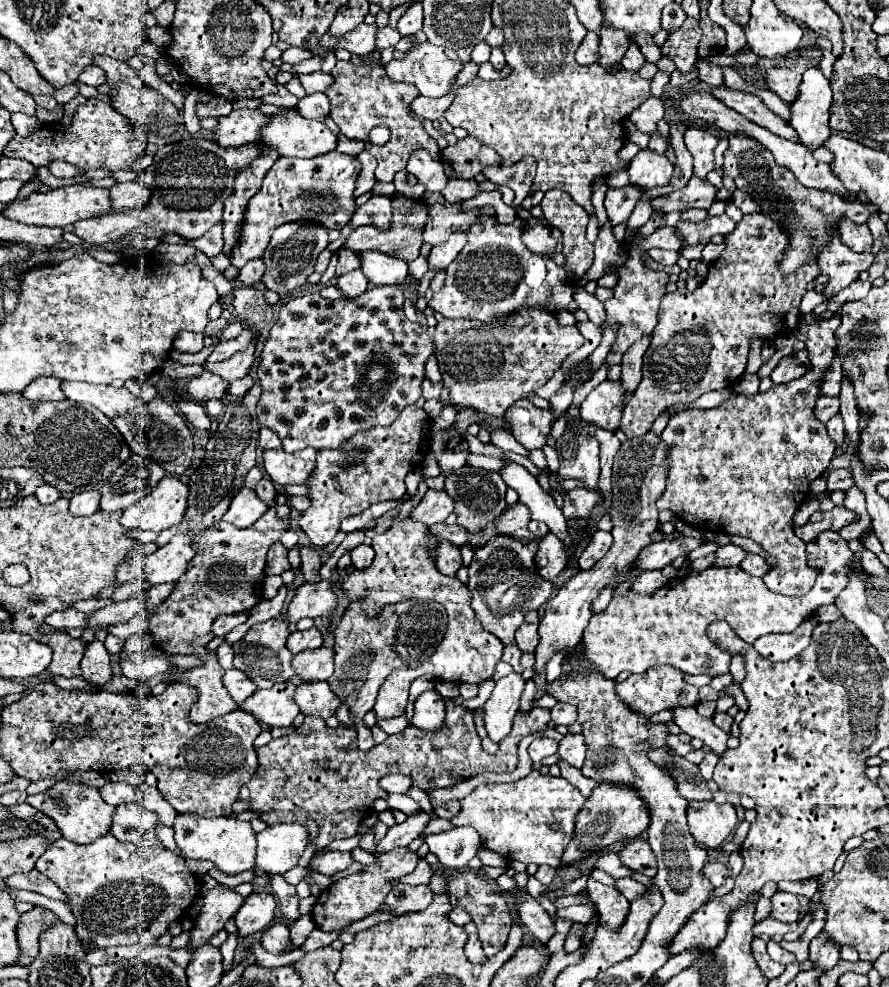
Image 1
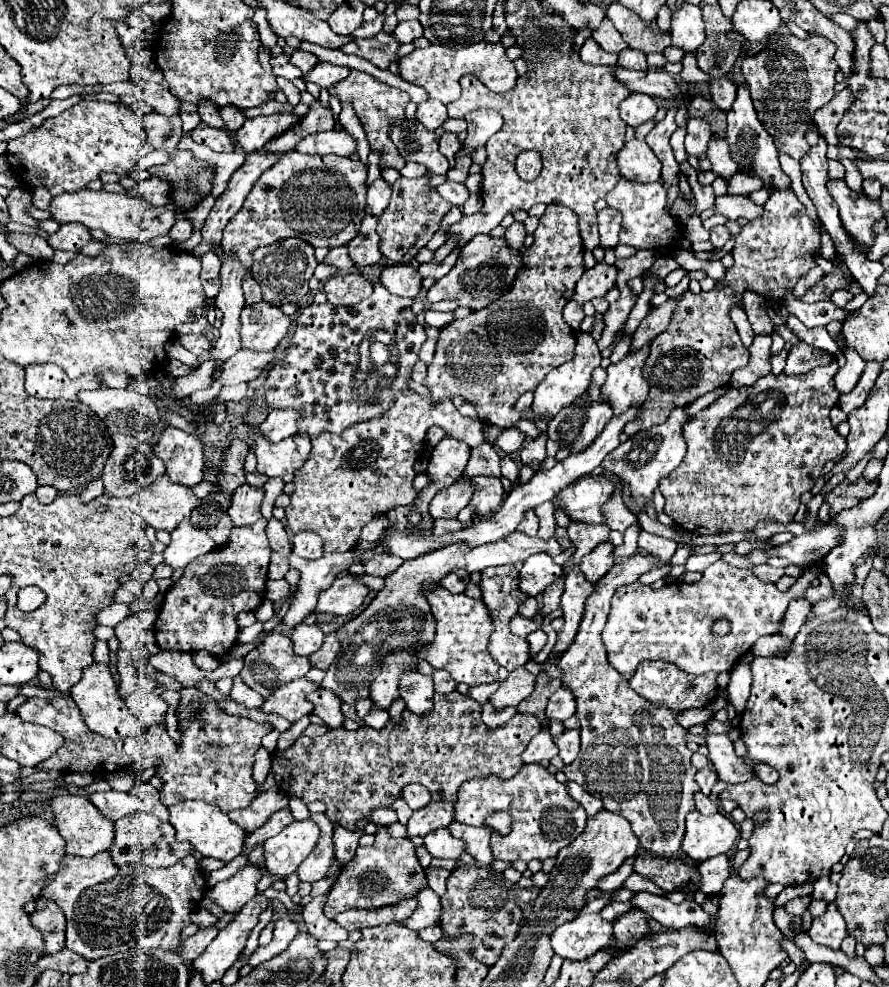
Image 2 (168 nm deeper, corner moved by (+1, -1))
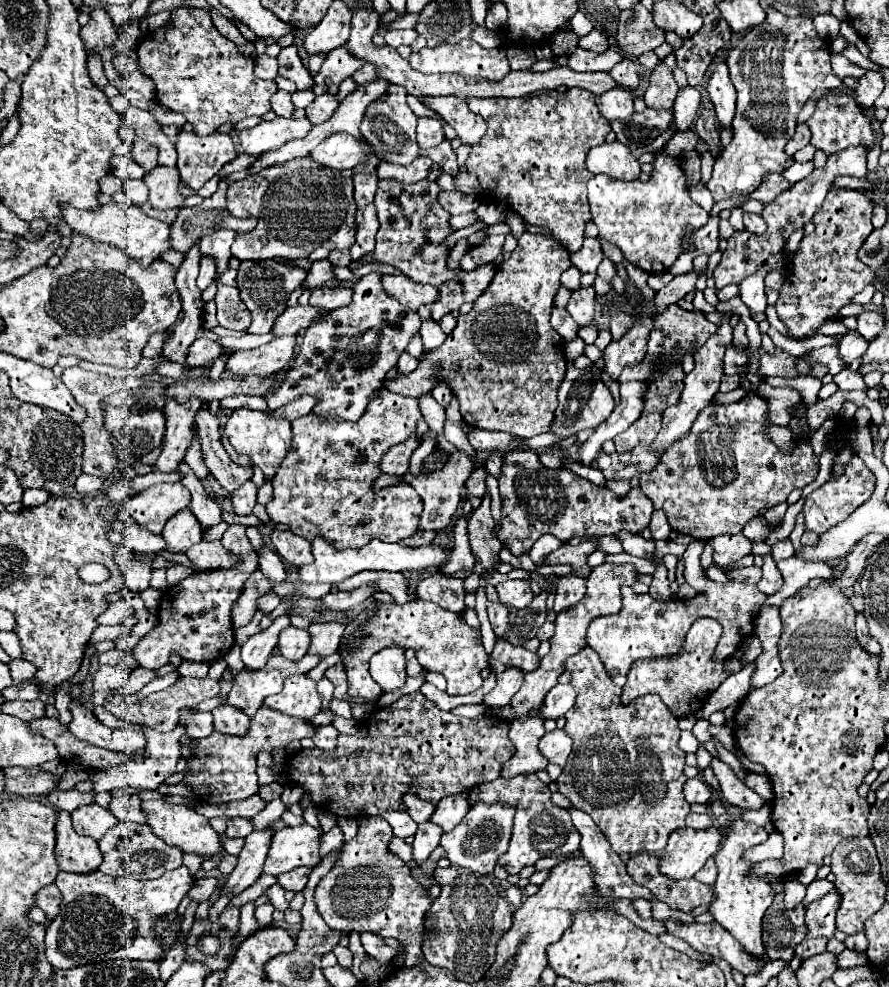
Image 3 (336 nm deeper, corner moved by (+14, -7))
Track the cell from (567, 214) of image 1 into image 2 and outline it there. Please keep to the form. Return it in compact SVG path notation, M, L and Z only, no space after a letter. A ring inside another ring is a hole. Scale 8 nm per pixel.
M551 203L547 205L541 223L537 231L533 233L535 243L533 247L525 249L525 271L519 275L519 283L491 303L491 307L485 307L483 311L473 311L465 319L453 319L445 327L441 327L439 339L437 339L437 351L435 359L427 367L427 379L425 385L431 389L433 403L441 403L445 399L463 397L467 399L479 413L479 419L487 425L499 425L499 427L511 427L517 419L533 419L529 411L515 413L513 403L517 397L525 391L535 391L535 387L545 379L545 375L559 367L561 363L569 361L575 351L575 331L567 327L561 311L567 301L573 297L575 283L585 273L583 269L583 241L579 235L579 223L577 215L565 207L563 203Z

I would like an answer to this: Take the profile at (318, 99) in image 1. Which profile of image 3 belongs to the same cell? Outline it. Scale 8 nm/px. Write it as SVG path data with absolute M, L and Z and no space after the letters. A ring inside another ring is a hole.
M290 45L290 47L282 47L280 55L276 57L278 59L278 73L286 79L292 79L296 83L298 89L312 89L312 77L308 73L308 69L302 65L300 57L298 57L298 51L296 51L296 45Z

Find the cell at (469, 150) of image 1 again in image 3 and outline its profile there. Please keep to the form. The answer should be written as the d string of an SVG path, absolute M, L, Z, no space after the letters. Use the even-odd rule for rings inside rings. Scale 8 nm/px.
M420 97L420 101L452 125L462 143L476 145L486 133L486 123L470 113L466 101L460 97Z

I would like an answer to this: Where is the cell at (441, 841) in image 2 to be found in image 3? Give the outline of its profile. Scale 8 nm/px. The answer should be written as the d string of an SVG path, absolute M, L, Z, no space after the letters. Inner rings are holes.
M420 823L418 825L418 831L416 831L414 843L412 843L414 861L418 865L424 863L430 857L430 853L438 847L440 835L442 835L442 829L438 829L438 825L434 825L434 823Z

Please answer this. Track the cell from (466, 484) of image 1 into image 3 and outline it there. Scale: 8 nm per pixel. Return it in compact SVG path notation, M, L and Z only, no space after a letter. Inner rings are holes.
M484 465L474 469L474 473L466 481L466 491L474 497L484 497L484 493L486 493L486 475L488 475L488 471L486 471Z

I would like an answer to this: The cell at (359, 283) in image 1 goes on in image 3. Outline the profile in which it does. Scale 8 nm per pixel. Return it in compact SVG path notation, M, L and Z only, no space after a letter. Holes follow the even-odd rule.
M318 287L310 291L310 305L322 309L340 309L350 305L352 289L346 287Z

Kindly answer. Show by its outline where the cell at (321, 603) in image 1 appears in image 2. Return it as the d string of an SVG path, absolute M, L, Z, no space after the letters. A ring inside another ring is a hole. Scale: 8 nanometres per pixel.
M351 575L337 577L327 591L319 593L315 613L349 615L363 603L367 591L369 589L363 583L355 581Z

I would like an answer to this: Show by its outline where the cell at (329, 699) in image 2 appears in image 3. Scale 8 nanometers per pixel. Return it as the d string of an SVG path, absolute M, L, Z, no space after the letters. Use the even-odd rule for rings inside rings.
M326 725L326 727L318 727L318 733L314 735L312 741L322 751L334 751L336 749L336 737L338 737L338 731L332 725Z

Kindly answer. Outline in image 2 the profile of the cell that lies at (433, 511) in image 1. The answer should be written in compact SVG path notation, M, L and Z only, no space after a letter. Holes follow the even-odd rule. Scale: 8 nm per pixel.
M469 479L453 483L451 487L439 491L433 497L433 519L453 519L453 517L457 517L457 513L463 507L467 507L469 499L471 499Z

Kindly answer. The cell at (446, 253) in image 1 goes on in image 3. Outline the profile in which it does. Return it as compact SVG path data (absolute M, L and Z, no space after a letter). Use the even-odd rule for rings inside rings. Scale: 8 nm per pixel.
M568 89L568 91L564 91L564 93L542 90L526 97L520 97L520 99L502 99L502 97L474 99L474 97L470 97L470 99L466 99L466 103L468 103L468 107L470 107L472 113L478 113L478 115L488 123L486 135L482 137L480 143L476 143L476 145L472 147L472 151L470 151L468 159L466 159L466 169L468 169L470 173L474 173L474 175L480 179L480 185L486 189L488 199L496 201L498 197L506 197L506 205L508 205L510 209L514 209L526 223L530 223L530 225L542 225L542 227L550 229L552 235L554 235L556 239L560 239L560 241L568 247L570 253L578 251L578 249L582 247L582 241L584 241L584 227L586 227L586 223L592 219L590 207L588 207L588 197L586 197L586 183L588 183L594 175L586 169L586 155L588 155L588 151L590 151L592 147L602 145L602 143L604 143L604 137L610 133L608 121L606 121L606 119L602 117L602 113L598 111L596 95L590 93L590 91L586 91L586 89Z

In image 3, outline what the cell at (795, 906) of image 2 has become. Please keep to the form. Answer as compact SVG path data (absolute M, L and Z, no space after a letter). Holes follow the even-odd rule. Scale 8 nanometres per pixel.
M790 879L790 881L784 883L784 893L786 893L784 905L786 905L788 909L794 909L794 907L804 899L806 887L804 887L798 879Z

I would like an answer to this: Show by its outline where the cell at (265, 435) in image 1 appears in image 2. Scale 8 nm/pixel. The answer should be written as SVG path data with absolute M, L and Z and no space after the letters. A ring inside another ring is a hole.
M271 411L267 419L259 425L259 433L271 441L279 443L291 435L295 435L295 423L299 419L299 411Z

